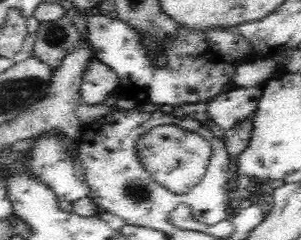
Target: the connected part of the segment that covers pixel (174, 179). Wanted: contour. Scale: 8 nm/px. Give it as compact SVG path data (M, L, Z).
M158 125L138 139L138 156L159 185L170 189L173 193L184 194L189 193L204 178L211 156L211 145L199 133L186 131L177 125Z

